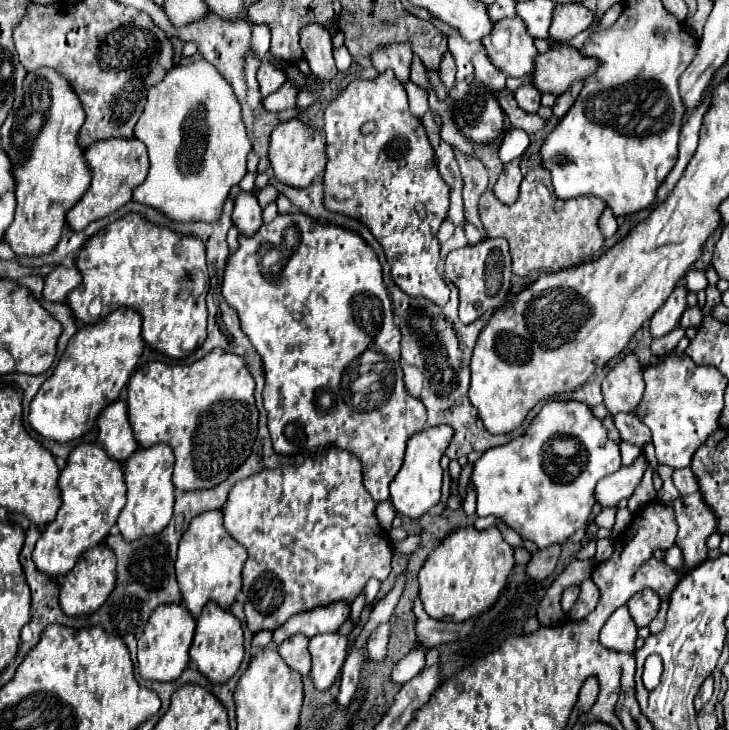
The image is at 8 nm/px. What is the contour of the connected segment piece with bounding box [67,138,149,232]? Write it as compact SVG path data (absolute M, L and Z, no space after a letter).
M137 138L99 140L85 150L85 158L93 172L93 180L91 180L91 186L85 192L85 196L67 212L67 226L73 232L81 232L91 222L101 220L101 218L117 212L121 206L125 206L133 198L133 188L137 188L145 180L147 170L149 170L147 148Z

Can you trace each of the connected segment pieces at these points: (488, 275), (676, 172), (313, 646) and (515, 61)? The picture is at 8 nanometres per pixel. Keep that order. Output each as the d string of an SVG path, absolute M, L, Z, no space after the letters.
M485 238L475 246L453 250L445 258L445 278L451 280L459 290L459 320L463 324L471 324L487 310L503 306L511 288L511 276L509 246L503 238Z
M705 96L705 104L701 104L701 108L697 108L697 112L689 112L687 116L687 124L681 128L681 138L679 138L679 158L677 164L673 166L669 178L665 178L665 182L661 184L661 188L657 190L657 202L663 202L667 198L667 194L673 190L673 186L677 184L679 176L683 174L687 162L691 160L691 156L697 150L697 140L699 140L699 130L703 124L703 116L709 108L709 96Z
M319 634L309 640L309 652L311 652L311 662L313 662L311 680L317 690L327 690L335 682L345 658L347 658L345 648L347 648L347 638L339 636L339 634Z
M505 18L497 22L489 36L483 38L489 60L507 76L525 78L535 72L537 48L521 18Z

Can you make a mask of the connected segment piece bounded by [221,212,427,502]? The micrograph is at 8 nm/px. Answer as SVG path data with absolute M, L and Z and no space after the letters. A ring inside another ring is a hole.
M291 212L291 214L277 214L277 218L271 224L263 224L253 236L243 236L239 234L239 248L235 254L229 256L229 264L225 264L225 272L223 272L223 284L221 284L221 294L225 298L225 302L237 310L239 314L239 322L241 322L241 330L245 332L245 336L249 338L249 342L253 344L253 348L257 350L257 354L263 360L263 368L265 368L265 390L263 390L263 404L269 416L269 432L271 432L271 440L273 440L273 448L281 454L301 454L301 452L317 452L323 450L329 444L335 444L337 448L349 450L353 452L363 466L363 484L367 488L367 492L373 496L375 502L383 502L389 498L389 484L393 482L393 478L397 476L397 472L401 470L403 458L405 458L405 448L409 442L409 436L413 436L413 432L421 432L421 428L425 428L425 406L421 404L421 400L415 400L407 394L405 386L403 386L403 372L399 368L399 342L401 342L401 332L395 324L395 316L391 312L391 300L389 294L383 286L381 280L381 264L373 252L371 246L365 244L365 240L345 228L339 226L329 226L329 224L321 224L319 220L313 220L309 216L305 216L303 212ZM269 250L277 250L281 254L281 270L277 276L267 276L261 270L261 258L269 252Z

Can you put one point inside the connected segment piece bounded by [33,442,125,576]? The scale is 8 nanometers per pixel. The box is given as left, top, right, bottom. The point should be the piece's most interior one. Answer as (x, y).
(92, 488)

